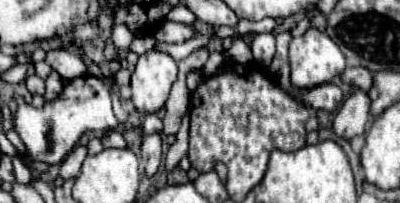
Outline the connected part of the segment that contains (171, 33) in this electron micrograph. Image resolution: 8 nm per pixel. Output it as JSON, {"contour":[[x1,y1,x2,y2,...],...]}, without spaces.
{"contour":[[168,21,168,23,164,23,164,25,160,25,156,29,154,37,158,41,164,41,164,43,184,43,184,41,188,41,188,39,194,37,194,31,192,31,190,25]]}

